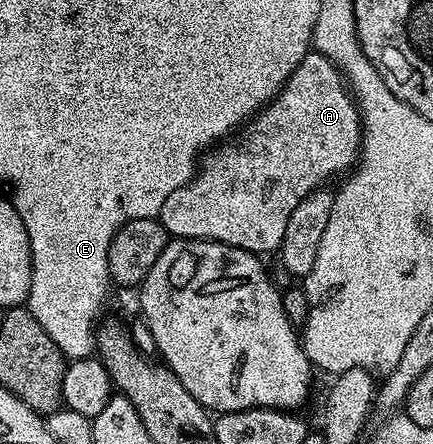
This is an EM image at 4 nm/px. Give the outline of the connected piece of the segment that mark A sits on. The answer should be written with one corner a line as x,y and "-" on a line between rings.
313,50
306,53
304,59
296,66
296,70
292,70
289,80
286,81
286,84
278,92
278,95
245,125
245,132
246,137
239,144
222,142
217,146
211,147
201,157
194,177
184,186
172,190
168,201
168,213
170,212
168,232
171,237
188,240
215,240
221,244
236,246
240,250
248,250
255,254
263,254
262,252
277,253
282,247
284,229
288,226
288,217
292,215
292,210
296,210
298,203
306,196
309,196
310,193
317,192
323,186
326,186
326,183
333,176
339,175
338,177
341,177
343,174
349,173
358,159
358,154
362,146
362,118
358,114
358,105
354,103
353,95
342,72
327,56

